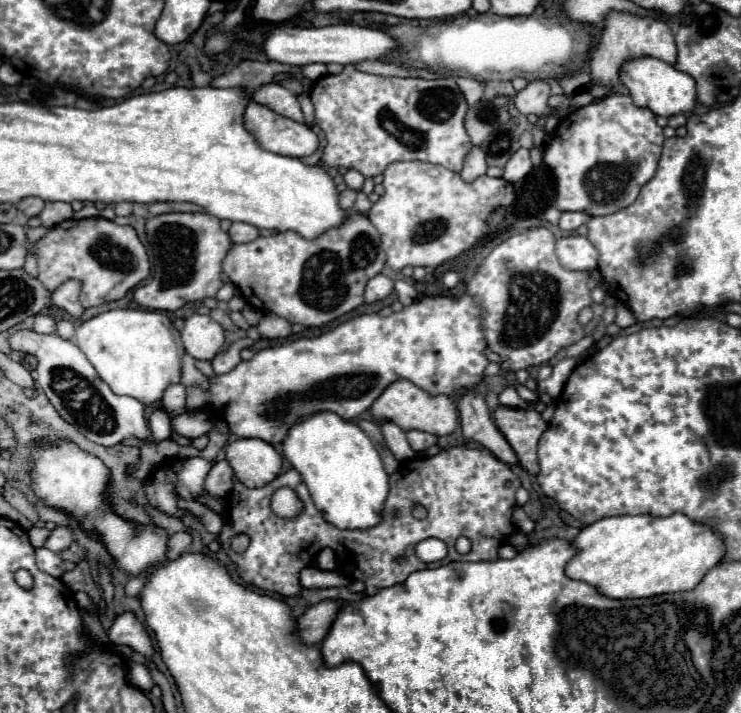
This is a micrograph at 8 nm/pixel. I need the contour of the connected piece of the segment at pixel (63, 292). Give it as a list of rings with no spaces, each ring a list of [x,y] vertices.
[[[69,280],[69,282],[65,282],[61,288],[57,288],[53,292],[53,304],[57,308],[65,310],[67,314],[71,314],[73,320],[79,320],[83,310],[85,310],[81,306],[81,302],[79,302],[79,290],[81,290],[79,282],[77,280]]]

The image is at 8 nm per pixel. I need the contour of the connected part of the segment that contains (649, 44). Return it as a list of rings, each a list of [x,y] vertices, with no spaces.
[[[617,10],[607,12],[601,40],[591,56],[591,78],[599,84],[613,86],[619,82],[621,64],[637,56],[653,56],[663,62],[675,64],[677,48],[675,48],[675,40],[673,40],[673,32],[669,24],[651,16],[635,16],[631,12],[617,12]]]

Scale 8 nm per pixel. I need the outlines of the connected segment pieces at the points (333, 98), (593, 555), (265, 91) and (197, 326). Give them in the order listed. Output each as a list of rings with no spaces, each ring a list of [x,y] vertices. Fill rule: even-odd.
[[[347,64],[341,74],[327,74],[319,78],[311,92],[311,102],[315,106],[315,122],[325,134],[325,148],[321,152],[321,162],[325,166],[345,166],[361,172],[363,176],[377,176],[397,160],[421,160],[445,166],[453,172],[461,172],[463,162],[473,148],[467,138],[463,118],[467,112],[467,102],[455,82],[455,78],[397,78],[397,76],[373,76],[359,72],[355,66]]]
[[[679,512],[663,518],[649,514],[603,518],[585,526],[573,544],[579,548],[579,554],[567,564],[567,576],[597,586],[599,592],[609,598],[651,598],[657,594],[693,590],[703,580],[703,576],[725,556],[725,542],[711,526],[699,524]]]
[[[271,82],[271,84],[265,84],[265,86],[257,88],[253,92],[253,100],[271,108],[273,112],[277,112],[285,118],[291,118],[295,122],[303,122],[303,114],[301,114],[297,96],[291,94],[287,88],[283,88],[281,84]]]
[[[191,314],[181,330],[185,350],[197,360],[213,360],[225,344],[225,330],[209,316]]]

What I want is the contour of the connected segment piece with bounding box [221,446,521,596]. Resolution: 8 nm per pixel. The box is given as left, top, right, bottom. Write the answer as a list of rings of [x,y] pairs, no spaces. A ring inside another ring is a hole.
[[[465,446],[441,450],[437,456],[427,460],[413,458],[401,462],[399,470],[389,476],[389,484],[391,492],[385,502],[383,520],[377,526],[367,530],[339,530],[315,508],[307,486],[293,468],[263,488],[247,488],[241,482],[235,482],[227,496],[229,520],[221,530],[221,544],[247,584],[255,584],[281,596],[299,594],[299,572],[329,546],[337,554],[341,574],[353,580],[363,580],[367,584],[365,594],[375,594],[381,588],[405,582],[407,576],[417,570],[437,568],[455,560],[495,560],[501,540],[507,538],[513,528],[511,512],[515,506],[515,490],[521,486],[507,464],[493,458],[487,450]],[[281,486],[293,488],[303,500],[305,508],[297,518],[285,520],[271,512],[271,494]],[[413,504],[423,504],[427,508],[427,518],[413,518]],[[237,534],[247,534],[251,538],[249,548],[241,554],[231,550],[231,538]],[[459,536],[467,536],[473,542],[471,552],[465,556],[455,550],[455,540]],[[425,538],[443,540],[449,548],[447,556],[433,564],[421,562],[415,556],[415,546]]]

